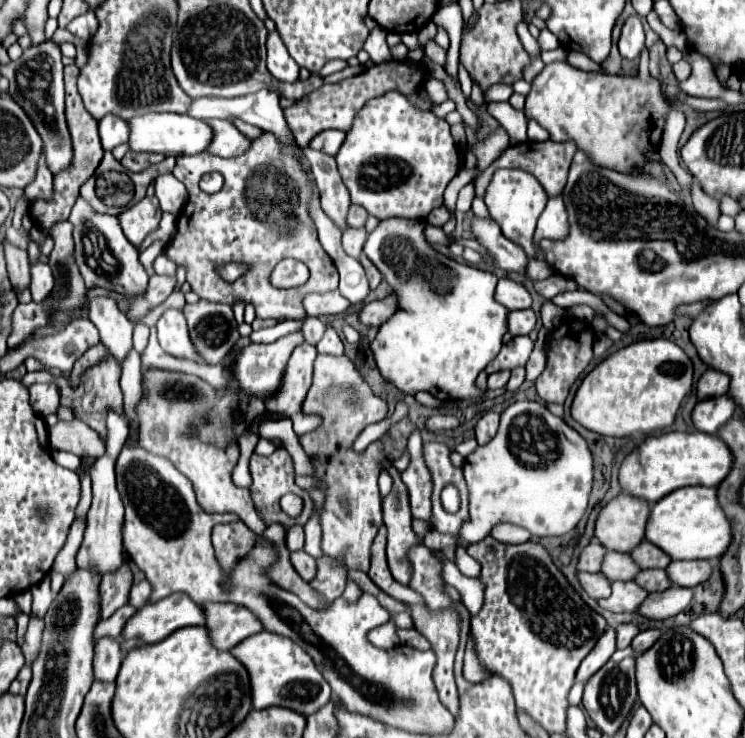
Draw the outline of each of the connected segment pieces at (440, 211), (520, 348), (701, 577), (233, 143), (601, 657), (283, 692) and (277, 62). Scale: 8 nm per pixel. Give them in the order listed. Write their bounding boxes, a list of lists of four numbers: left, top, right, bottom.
[[427,206,451,226],[485,336,533,374],[665,560,711,588],[207,122,249,158],[577,626,615,682],[229,632,331,716],[267,30,299,82]]

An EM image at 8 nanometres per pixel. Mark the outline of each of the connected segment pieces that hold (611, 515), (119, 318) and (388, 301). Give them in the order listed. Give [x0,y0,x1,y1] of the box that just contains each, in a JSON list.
[[595,492,649,552],[87,296,133,362],[359,296,397,326]]

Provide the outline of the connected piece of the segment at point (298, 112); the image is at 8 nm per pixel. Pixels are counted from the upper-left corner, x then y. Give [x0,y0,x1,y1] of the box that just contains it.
[283,62,431,148]

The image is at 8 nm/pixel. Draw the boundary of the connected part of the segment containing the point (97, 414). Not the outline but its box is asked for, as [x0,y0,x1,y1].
[61,356,127,440]

